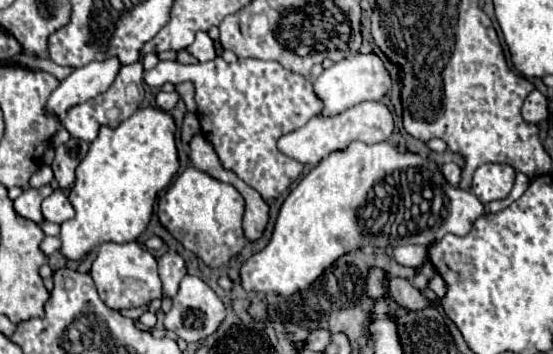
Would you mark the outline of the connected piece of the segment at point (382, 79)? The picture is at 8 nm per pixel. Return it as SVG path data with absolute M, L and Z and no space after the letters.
M355 54L341 62L335 62L331 68L323 70L319 78L313 80L315 96L323 102L321 116L337 116L339 112L357 106L365 100L381 100L391 88L391 78L385 72L385 66L375 54Z

